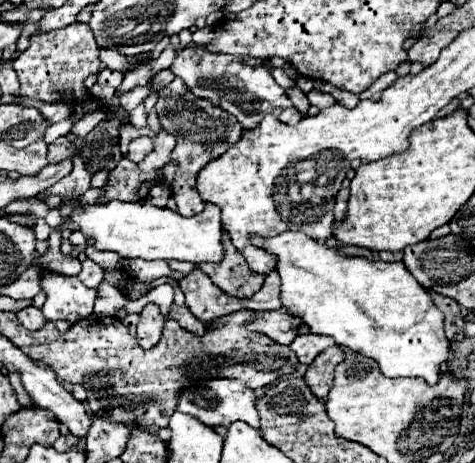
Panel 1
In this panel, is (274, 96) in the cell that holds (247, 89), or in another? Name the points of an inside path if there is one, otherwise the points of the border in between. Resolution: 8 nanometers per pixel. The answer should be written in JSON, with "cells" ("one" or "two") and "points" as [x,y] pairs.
{"cells":"one","points":[[260,89]]}

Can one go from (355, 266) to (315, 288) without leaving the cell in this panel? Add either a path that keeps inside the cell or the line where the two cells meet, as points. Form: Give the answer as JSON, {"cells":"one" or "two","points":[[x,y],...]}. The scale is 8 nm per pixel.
{"cells":"one","points":[[338,285]]}

